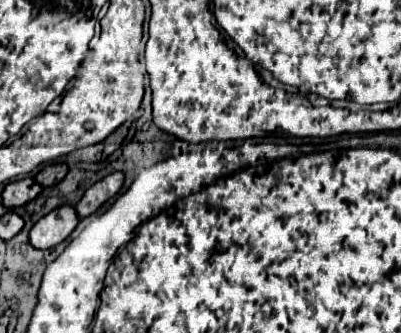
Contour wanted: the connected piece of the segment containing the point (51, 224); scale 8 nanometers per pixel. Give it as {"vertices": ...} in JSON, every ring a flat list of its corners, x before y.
{"vertices":[[60,206,54,208,50,214,42,216,32,228,30,228,30,244,34,248,46,250,56,244,60,244,64,238,70,236,70,232,78,224,78,212,74,206]]}

